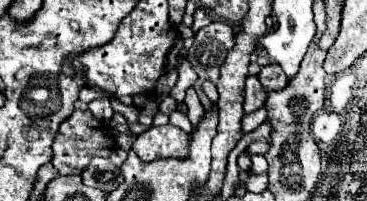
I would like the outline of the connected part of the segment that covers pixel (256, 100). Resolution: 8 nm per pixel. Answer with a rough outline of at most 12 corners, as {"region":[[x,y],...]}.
{"region":[[256,76],[246,78],[244,108],[246,114],[262,108],[266,92]]}

